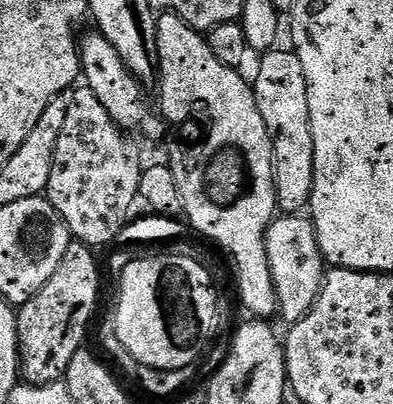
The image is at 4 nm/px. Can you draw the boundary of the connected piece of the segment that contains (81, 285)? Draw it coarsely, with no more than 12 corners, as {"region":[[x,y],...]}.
{"region":[[70,241],[17,310],[19,374],[64,379],[86,345],[101,270]]}

